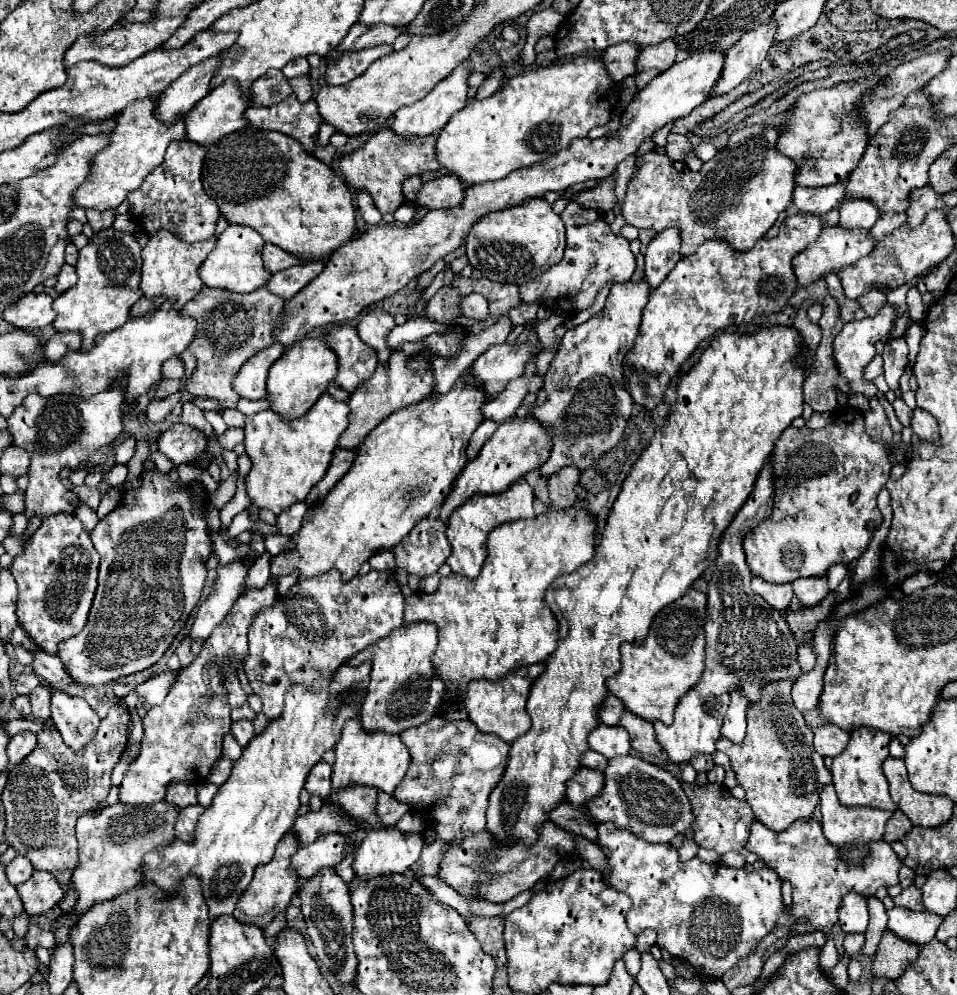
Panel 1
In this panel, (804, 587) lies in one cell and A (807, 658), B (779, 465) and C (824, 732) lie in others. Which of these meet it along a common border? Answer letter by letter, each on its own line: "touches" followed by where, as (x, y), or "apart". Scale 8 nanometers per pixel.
A: apart
B: touches (808, 576)
C: apart

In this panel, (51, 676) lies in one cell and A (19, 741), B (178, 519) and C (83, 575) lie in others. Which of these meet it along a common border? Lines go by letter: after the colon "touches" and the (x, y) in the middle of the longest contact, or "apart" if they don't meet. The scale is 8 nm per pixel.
A: apart
B: touches (64, 667)
C: touches (45, 651)

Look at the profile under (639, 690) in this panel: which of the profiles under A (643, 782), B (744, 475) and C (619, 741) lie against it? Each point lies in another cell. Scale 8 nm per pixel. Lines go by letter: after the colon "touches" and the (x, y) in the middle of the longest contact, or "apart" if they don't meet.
A: apart
B: touches (642, 641)
C: apart

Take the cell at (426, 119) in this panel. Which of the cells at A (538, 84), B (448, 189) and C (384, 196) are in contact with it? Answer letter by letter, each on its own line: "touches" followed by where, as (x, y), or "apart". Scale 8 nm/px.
A: touches (449, 119)
B: apart
C: touches (409, 137)

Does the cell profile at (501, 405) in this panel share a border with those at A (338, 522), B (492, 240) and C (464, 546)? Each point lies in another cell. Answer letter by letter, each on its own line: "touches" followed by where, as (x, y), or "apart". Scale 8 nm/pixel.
A: touches (480, 410)
B: apart
C: apart

